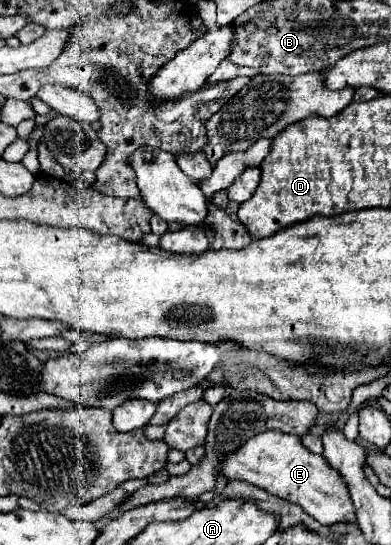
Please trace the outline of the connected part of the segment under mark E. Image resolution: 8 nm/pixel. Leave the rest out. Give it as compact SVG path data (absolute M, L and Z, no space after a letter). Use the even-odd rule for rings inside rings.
M282 431L260 433L246 441L238 451L230 453L220 469L228 479L248 481L250 485L256 485L280 499L300 505L320 525L350 523L358 527L348 483L344 483L342 475L332 469L328 461L322 459L322 455L310 453L296 435L288 435Z

